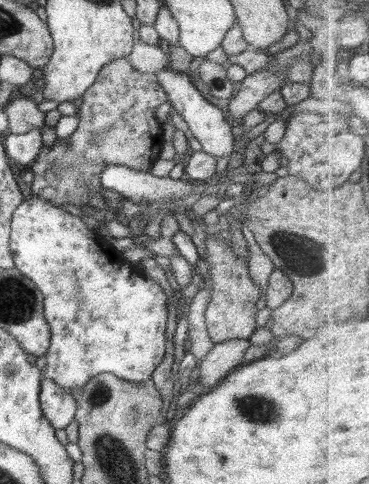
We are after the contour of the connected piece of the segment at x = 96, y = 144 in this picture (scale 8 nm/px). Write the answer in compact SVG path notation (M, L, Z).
M122 57L121 59L116 59L110 61L110 63L106 63L106 66L103 69L100 69L98 73L96 81L94 84L82 95L81 99L84 101L82 105L80 105L78 116L80 117L80 123L78 123L78 128L70 135L70 137L63 143L62 139L57 139L54 142L54 147L42 147L40 149L40 153L38 153L38 157L33 161L30 165L30 170L34 173L34 182L32 183L32 194L34 196L38 196L39 198L45 199L49 201L51 204L55 206L61 207L62 204L70 203L75 205L76 207L83 208L87 212L92 212L94 209L89 207L89 199L88 193L89 191L101 191L101 184L99 183L99 174L100 170L104 168L104 166L108 164L120 164L125 165L130 169L149 171L153 163L158 159L158 155L161 150L161 145L164 143L164 138L162 138L161 126L162 124L155 117L155 111L157 107L161 107L162 104L167 103L168 96L164 92L164 89L160 86L160 83L157 81L157 75L155 73L142 73L137 71L130 63L127 57Z

